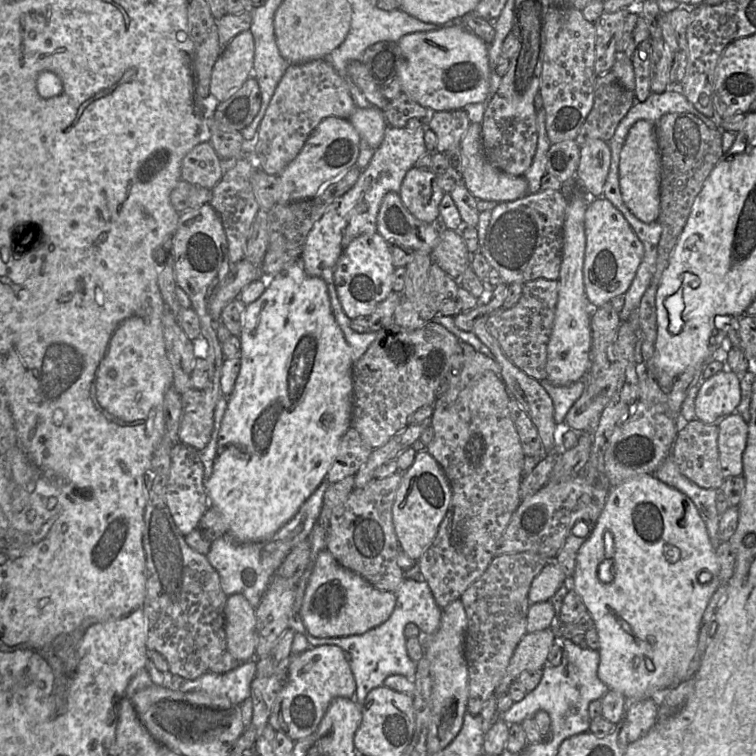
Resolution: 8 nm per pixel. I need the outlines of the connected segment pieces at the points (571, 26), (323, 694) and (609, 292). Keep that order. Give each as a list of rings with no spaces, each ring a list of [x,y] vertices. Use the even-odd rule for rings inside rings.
[[[550,6],[546,15],[546,42],[540,94],[551,144],[575,140],[594,103],[595,27],[573,6]]]
[[[333,644],[309,647],[295,655],[290,663],[288,680],[279,692],[268,723],[275,731],[285,733],[293,741],[311,735],[319,726],[329,705],[337,697],[352,699],[356,682],[345,651]]]
[[[602,196],[589,201],[585,235],[583,282],[588,301],[593,308],[598,308],[629,289],[644,257],[644,246],[623,214]]]

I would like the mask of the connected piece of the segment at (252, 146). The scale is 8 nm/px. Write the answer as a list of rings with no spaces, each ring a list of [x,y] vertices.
[[[316,59],[303,64],[290,64],[275,89],[257,129],[255,140],[246,141],[248,149],[245,155],[253,157],[257,167],[265,173],[279,175],[298,155],[309,135],[323,119],[330,116],[348,119],[355,107],[346,81],[325,59]]]

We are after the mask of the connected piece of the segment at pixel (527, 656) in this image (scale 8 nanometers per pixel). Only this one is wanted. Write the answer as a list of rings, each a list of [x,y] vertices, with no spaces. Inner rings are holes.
[[[552,627],[525,634],[516,647],[495,694],[500,696],[507,692],[511,683],[518,680],[524,670],[543,669],[547,665],[548,654],[555,641],[556,634]]]

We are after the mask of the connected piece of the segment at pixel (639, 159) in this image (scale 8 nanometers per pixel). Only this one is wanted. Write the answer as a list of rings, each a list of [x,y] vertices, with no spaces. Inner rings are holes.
[[[646,120],[635,122],[630,128],[620,154],[619,184],[628,209],[644,223],[658,221],[660,213],[660,153],[655,124]]]

